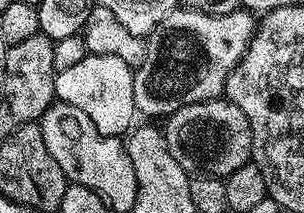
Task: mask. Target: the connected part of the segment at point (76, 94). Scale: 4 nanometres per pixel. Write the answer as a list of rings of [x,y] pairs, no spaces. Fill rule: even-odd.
[[[88,54],[76,62],[76,66],[68,66],[68,70],[57,73],[54,95],[61,103],[84,110],[84,114],[92,118],[92,126],[105,136],[125,137],[135,123],[134,68],[112,54]]]

